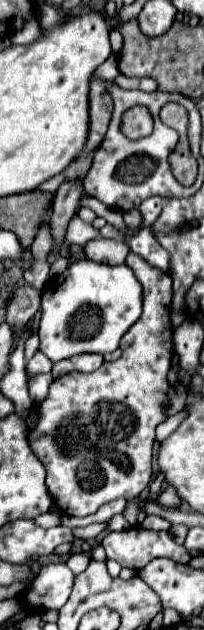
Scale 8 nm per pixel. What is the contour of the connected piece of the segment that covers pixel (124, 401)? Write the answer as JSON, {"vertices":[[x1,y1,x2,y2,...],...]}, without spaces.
{"vertices":[[137,254,127,256,127,264,135,272,137,280,143,286,143,314,141,318,125,332,120,341,122,355,115,362,103,362,95,372,69,372,51,382,47,398,39,404,41,420,35,428,35,434,29,434,31,448,35,456,47,468,47,488,59,506,59,510,69,516,89,516,95,514,103,504,125,498,137,498,151,480,151,456,155,442,155,428,167,420,169,400,169,370,173,358,173,330,169,324,169,306,171,306,171,278,149,266]]}

